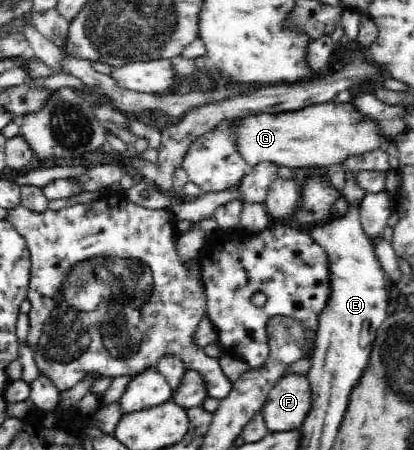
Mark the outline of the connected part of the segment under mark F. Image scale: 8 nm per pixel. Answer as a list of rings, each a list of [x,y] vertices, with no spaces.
[[[285,374],[270,388],[260,413],[269,432],[293,430],[301,428],[311,402],[306,375]]]

